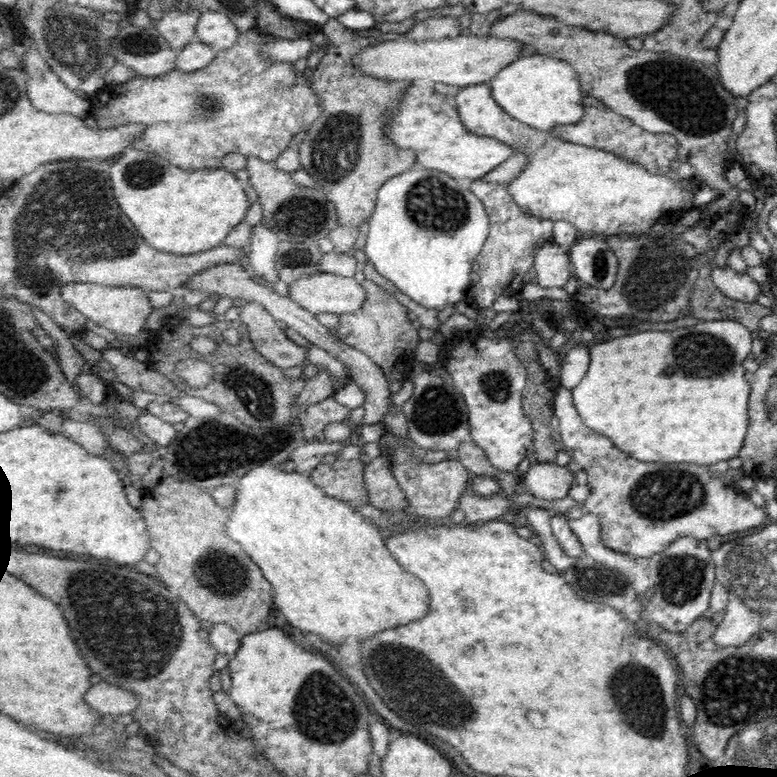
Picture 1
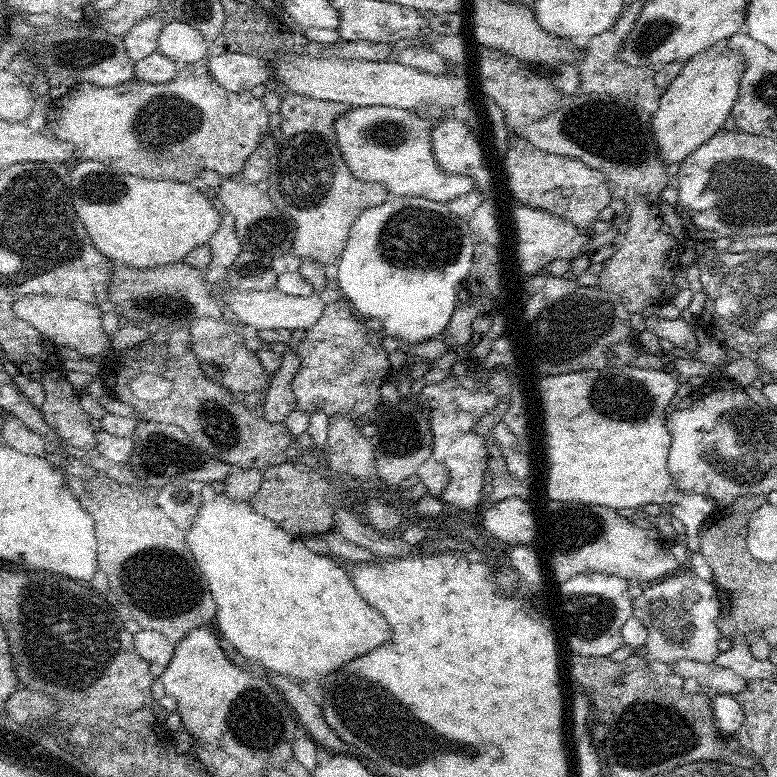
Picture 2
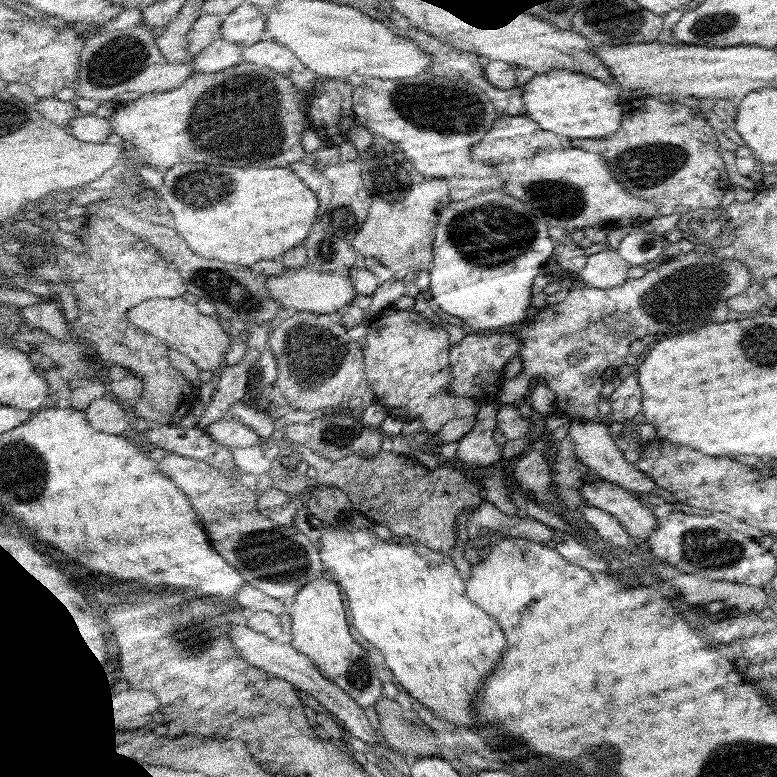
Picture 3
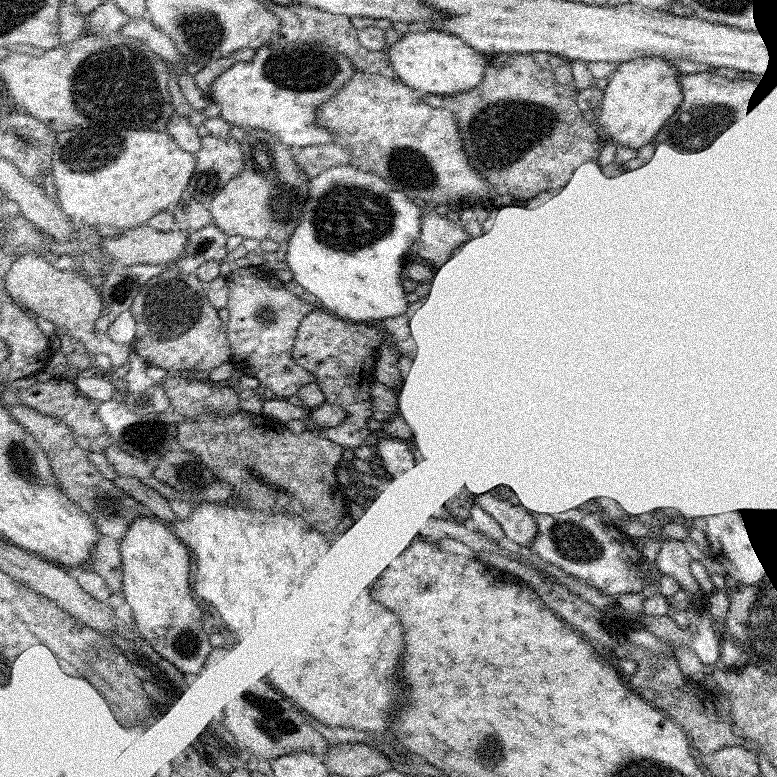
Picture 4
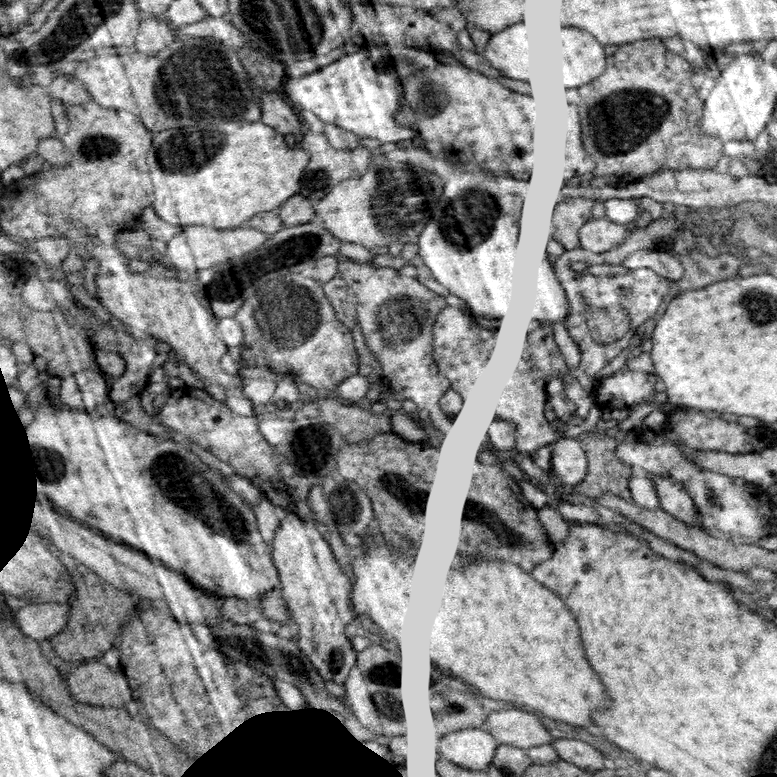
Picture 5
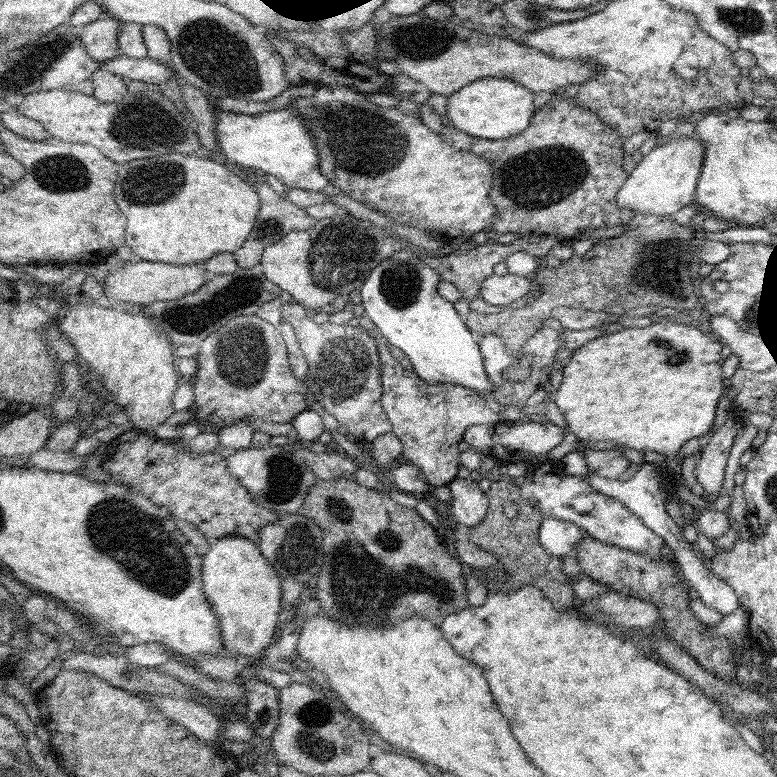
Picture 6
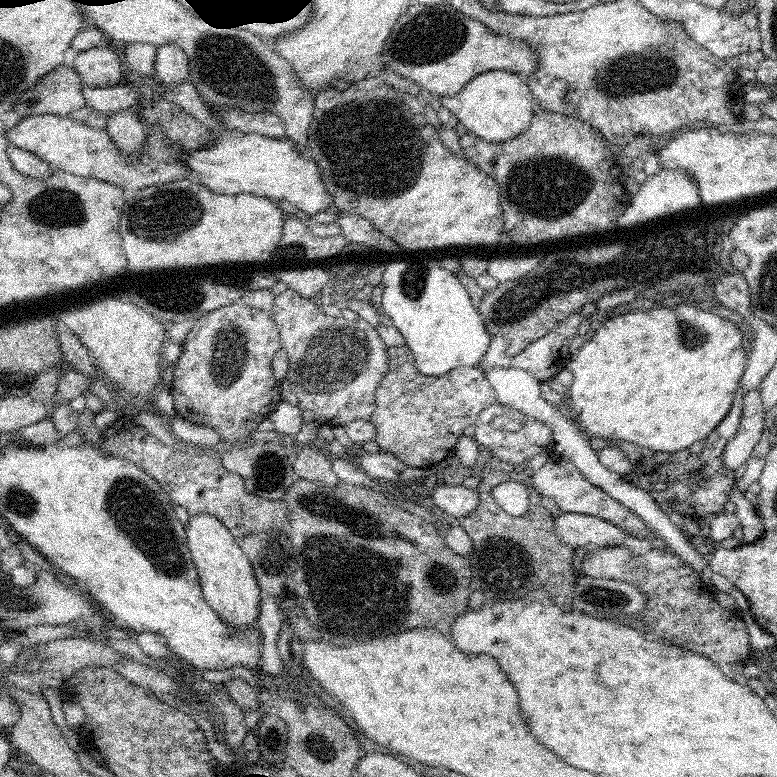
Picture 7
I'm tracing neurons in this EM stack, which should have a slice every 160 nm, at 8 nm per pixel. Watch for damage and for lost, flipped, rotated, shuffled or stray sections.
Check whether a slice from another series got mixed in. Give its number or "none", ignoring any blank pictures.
none

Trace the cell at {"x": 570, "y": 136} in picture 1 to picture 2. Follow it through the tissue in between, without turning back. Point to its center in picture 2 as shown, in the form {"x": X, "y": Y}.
{"x": 554, "y": 182}

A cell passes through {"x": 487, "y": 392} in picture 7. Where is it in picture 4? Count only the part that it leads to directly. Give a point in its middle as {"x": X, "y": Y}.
{"x": 338, "y": 350}

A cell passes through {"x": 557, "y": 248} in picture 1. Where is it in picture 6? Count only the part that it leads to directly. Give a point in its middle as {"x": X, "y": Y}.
{"x": 502, "y": 290}

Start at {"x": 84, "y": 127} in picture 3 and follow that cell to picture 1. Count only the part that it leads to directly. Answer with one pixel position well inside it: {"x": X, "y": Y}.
{"x": 47, "y": 91}

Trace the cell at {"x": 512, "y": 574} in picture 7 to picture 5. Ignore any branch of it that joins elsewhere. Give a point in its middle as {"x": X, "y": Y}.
{"x": 607, "y": 474}

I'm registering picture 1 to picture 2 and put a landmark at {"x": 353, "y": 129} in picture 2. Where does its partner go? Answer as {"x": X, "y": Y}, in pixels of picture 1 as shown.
{"x": 378, "y": 110}

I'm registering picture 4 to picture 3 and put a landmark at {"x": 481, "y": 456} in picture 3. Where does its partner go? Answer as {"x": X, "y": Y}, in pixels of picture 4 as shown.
{"x": 345, "y": 420}

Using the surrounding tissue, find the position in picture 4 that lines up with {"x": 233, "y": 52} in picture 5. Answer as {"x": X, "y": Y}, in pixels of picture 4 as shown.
{"x": 141, "y": 58}

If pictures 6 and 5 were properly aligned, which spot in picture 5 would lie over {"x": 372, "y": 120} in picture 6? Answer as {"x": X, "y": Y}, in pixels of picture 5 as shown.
{"x": 419, "y": 71}

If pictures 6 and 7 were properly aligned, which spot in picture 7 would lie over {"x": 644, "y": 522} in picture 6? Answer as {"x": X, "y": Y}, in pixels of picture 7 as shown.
{"x": 650, "y": 525}

